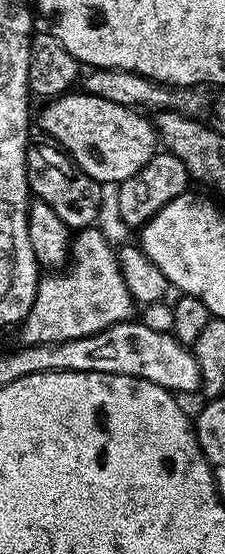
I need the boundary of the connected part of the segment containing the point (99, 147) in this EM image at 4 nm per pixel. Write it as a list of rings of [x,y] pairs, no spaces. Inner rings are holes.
[[[73,90],[65,95],[47,101],[48,104],[40,112],[40,128],[47,139],[57,143],[78,167],[101,186],[118,186],[126,178],[138,174],[146,162],[158,151],[158,133],[155,123],[148,120],[143,111],[126,106],[118,106],[118,102],[106,102],[106,98],[94,98],[89,92]]]

